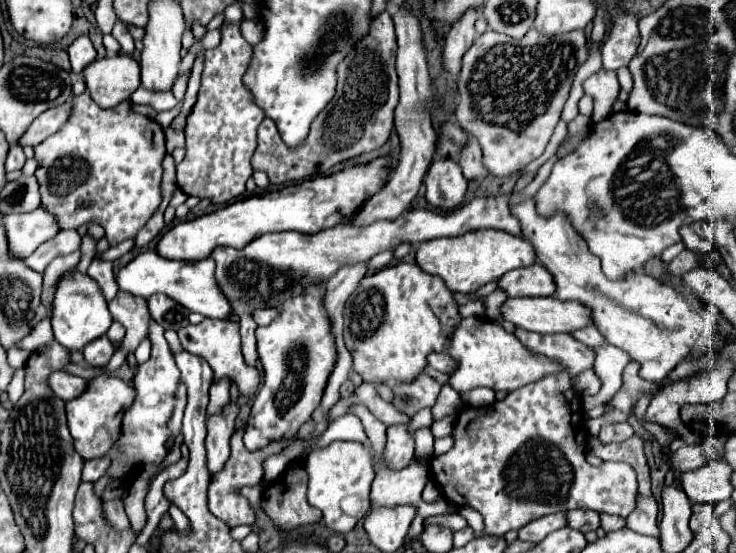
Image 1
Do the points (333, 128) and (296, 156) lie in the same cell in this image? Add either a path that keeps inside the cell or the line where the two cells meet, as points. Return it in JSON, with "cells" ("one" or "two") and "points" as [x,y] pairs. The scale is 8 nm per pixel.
{"cells":"one","points":[[305,156]]}

